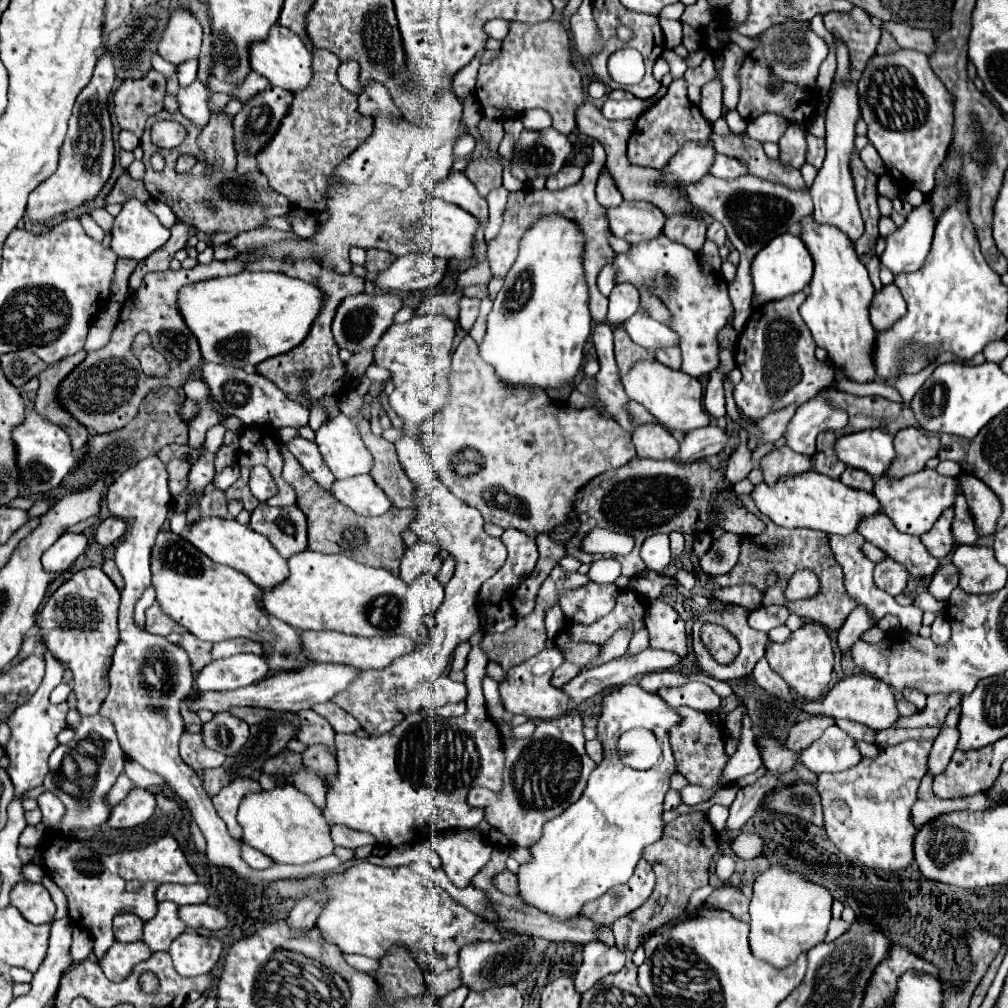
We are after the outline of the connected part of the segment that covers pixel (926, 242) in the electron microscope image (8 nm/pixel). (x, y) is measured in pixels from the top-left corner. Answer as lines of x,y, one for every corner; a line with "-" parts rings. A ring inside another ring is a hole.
932,188
924,202
906,216
906,224
900,226
896,232
886,236
886,250
882,254
882,264
888,266
894,274
900,272
914,272
918,270
932,246
934,238
934,226
936,218
932,214
932,194
936,188

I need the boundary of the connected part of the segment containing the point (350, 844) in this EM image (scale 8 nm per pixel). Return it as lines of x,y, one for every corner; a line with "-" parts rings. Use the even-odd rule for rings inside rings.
332,826
332,840
336,846
346,846
346,848
360,848
366,844
376,844
376,840
370,834
362,834
362,832
354,832
348,826

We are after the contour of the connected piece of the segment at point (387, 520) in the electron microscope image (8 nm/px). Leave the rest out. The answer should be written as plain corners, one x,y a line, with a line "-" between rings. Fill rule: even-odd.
280,442
280,452
284,456
282,478
296,490
298,508
308,518
308,548
322,554
346,554
356,562
366,562
370,566
382,566
392,570
392,574
400,574
400,560
406,550
402,540
402,530
406,530
416,518
416,510
412,508
394,508
382,518
364,518
348,510
348,506
340,504
334,496
324,492
300,466
300,462
288,452
286,444

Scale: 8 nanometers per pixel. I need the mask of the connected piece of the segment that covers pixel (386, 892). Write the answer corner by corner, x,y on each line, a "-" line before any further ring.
358,862
346,872
324,880
278,880
266,888
266,896
296,898
320,888
328,888
330,892
330,902
324,906
316,924
326,940
336,942
346,954
362,954
374,960
382,960
392,948
404,946
420,964
426,988
436,996
446,996
462,986
458,968
458,952
462,946
474,942
500,942
500,938
504,938
496,926
488,926
482,918
474,918
474,914
454,902
446,890
434,886
408,866
384,868

